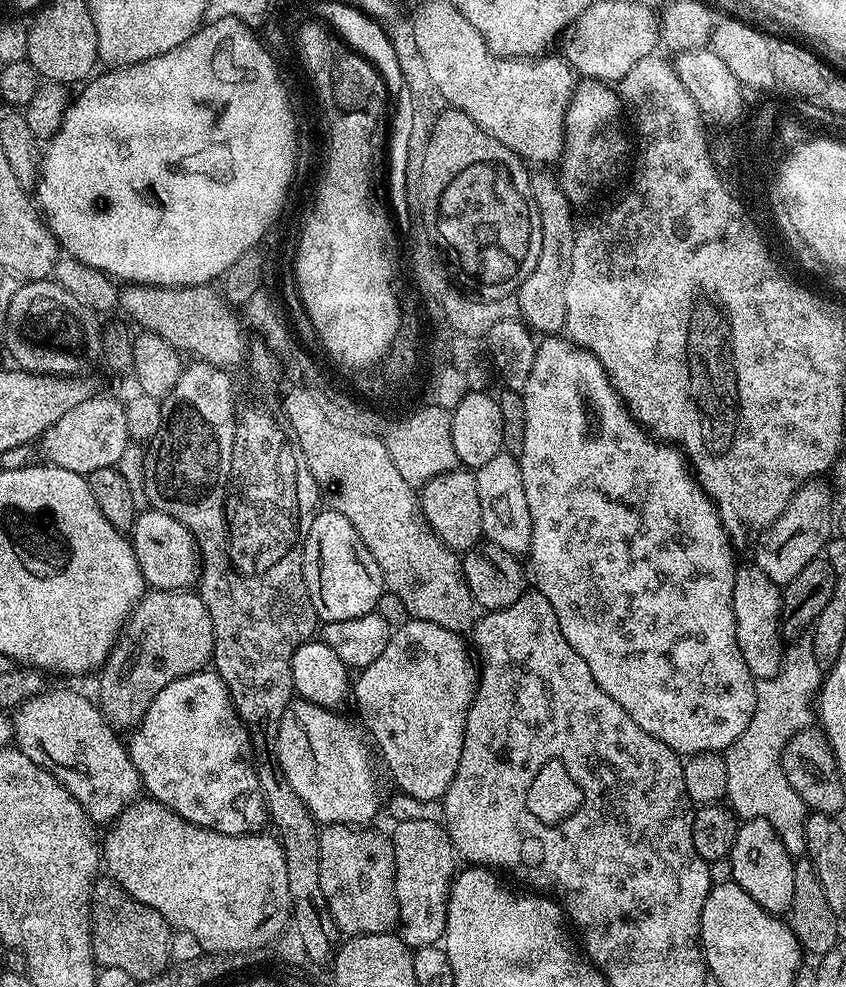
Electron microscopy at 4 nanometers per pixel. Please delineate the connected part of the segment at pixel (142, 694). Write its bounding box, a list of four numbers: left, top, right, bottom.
[98,588,214,726]

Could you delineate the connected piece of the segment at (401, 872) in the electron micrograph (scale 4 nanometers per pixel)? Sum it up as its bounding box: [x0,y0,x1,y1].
[391,820,458,950]

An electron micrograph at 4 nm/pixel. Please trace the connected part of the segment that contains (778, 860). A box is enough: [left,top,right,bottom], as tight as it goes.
[730,814,794,914]

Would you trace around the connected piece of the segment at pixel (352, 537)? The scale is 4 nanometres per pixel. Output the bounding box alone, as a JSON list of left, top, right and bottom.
[304,510,386,621]

